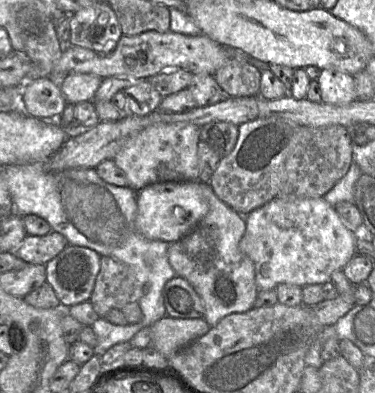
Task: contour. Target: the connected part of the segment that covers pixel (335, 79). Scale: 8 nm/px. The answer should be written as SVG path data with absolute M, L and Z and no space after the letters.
M323 69L317 79L322 93L322 102L345 106L356 100L354 76L338 69Z

